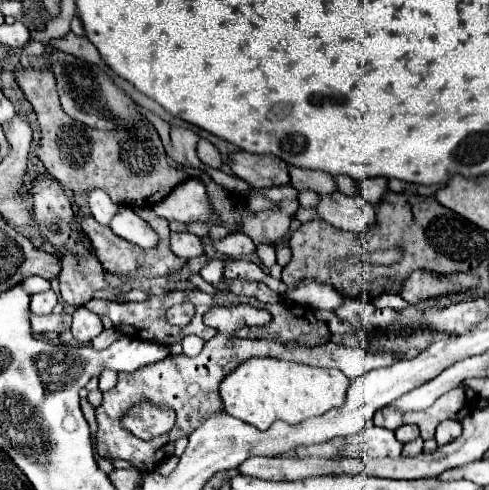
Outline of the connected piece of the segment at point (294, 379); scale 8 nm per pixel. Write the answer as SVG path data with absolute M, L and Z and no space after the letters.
M250 358L224 378L220 396L228 414L258 430L268 430L276 420L298 424L338 408L346 398L348 386L350 380L336 368L316 368L280 358Z

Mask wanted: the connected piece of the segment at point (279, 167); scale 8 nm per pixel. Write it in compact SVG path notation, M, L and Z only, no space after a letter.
M236 150L228 158L228 166L234 176L254 188L268 188L290 182L286 164L272 154L248 154L244 150Z

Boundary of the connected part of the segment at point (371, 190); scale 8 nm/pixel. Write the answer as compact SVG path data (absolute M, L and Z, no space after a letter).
M382 176L369 178L368 180L360 180L356 184L358 184L358 192L362 194L362 198L366 202L370 202L372 206L378 206L382 194L388 190L388 180L382 178Z

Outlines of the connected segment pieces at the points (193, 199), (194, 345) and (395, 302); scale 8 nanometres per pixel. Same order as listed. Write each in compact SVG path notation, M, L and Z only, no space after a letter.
M190 178L176 186L162 202L152 206L154 212L166 220L180 220L184 224L202 222L212 226L212 210L208 210L208 194L204 182Z
M186 336L182 340L182 348L184 348L186 356L196 356L202 350L202 346L204 346L204 342L198 336Z
M387 293L376 296L376 298L372 300L372 304L374 304L377 309L392 308L395 310L401 310L409 306L409 303L400 298L400 296Z

